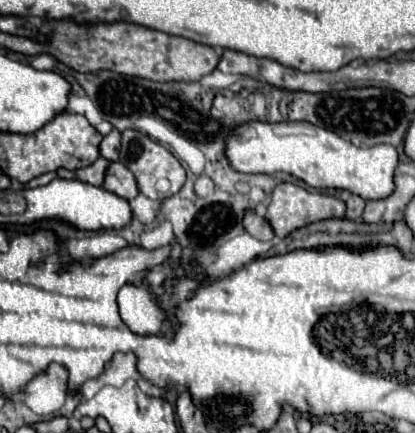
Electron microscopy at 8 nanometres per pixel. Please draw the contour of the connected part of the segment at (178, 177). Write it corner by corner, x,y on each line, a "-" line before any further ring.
126,129
122,131
122,145
120,145
120,163
124,163
136,177
136,183
138,183
138,189
140,193
144,193
146,197
152,197
156,199
160,193
156,191
156,181
158,179
168,179
170,181
170,195
172,193
178,193
180,187
184,185
186,181
186,171
184,167
180,165
180,161
160,143
152,141
146,133
140,133
136,129

